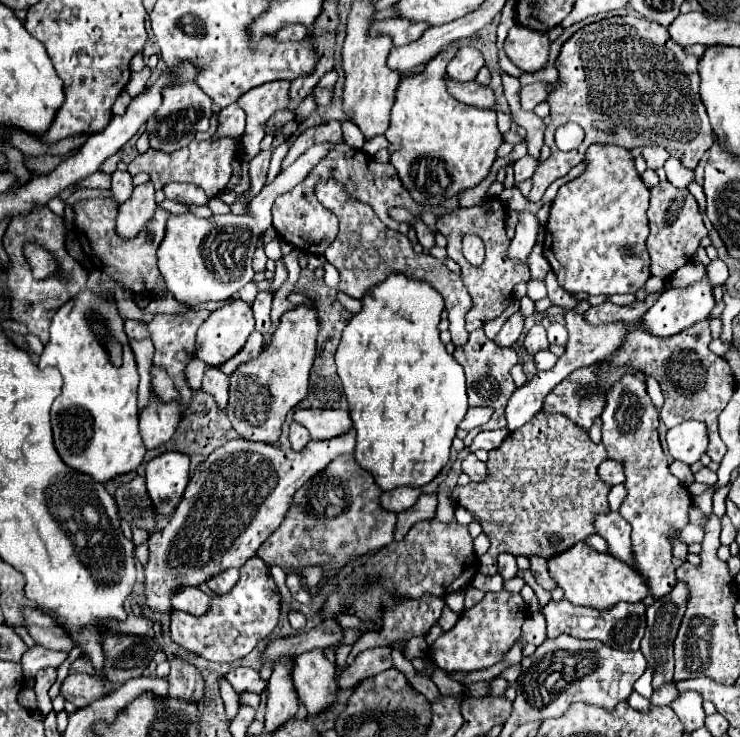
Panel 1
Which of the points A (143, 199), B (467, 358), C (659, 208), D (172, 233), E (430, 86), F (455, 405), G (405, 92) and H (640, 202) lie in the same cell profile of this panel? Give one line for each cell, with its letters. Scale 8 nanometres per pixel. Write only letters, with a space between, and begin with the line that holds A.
A
B
C
D
E G
F
H

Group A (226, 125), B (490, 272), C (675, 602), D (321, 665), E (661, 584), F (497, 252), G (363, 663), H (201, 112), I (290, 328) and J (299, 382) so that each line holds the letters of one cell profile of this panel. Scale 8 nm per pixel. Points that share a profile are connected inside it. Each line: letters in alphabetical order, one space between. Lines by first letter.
A
B F
C
D
E
G
H
I J

